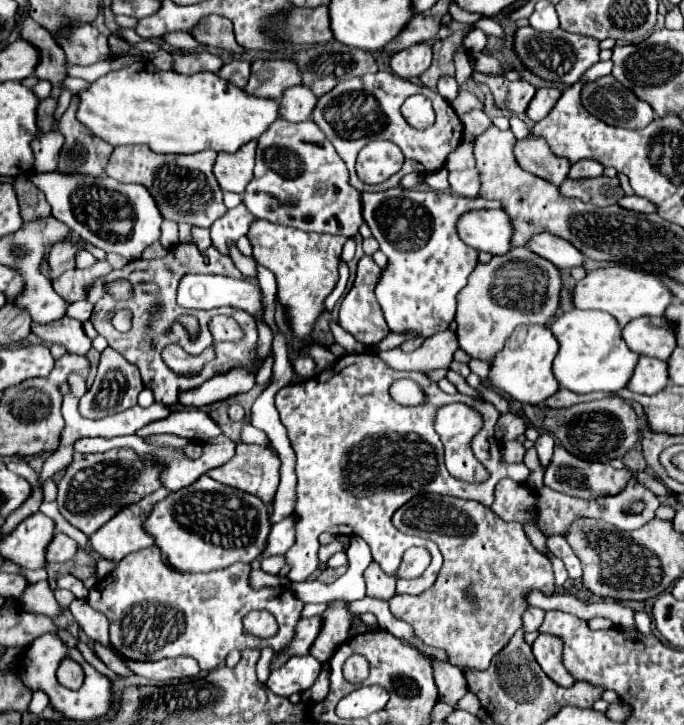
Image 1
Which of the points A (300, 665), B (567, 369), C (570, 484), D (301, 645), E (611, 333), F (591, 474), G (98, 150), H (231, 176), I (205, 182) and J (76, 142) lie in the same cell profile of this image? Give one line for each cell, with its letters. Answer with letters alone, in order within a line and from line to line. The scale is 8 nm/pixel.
A
B E
C F
D
G J
H
I

